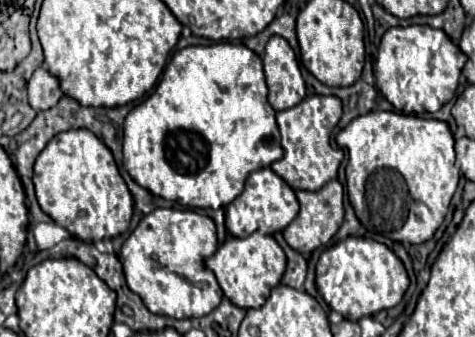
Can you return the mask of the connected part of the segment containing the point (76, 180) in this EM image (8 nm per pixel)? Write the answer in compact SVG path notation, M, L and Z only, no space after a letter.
M68 130L56 134L48 146L40 152L34 164L34 186L40 208L62 228L66 228L74 238L84 242L96 242L102 238L114 238L130 228L132 220L132 194L122 180L118 166L112 158L108 146L90 130Z

